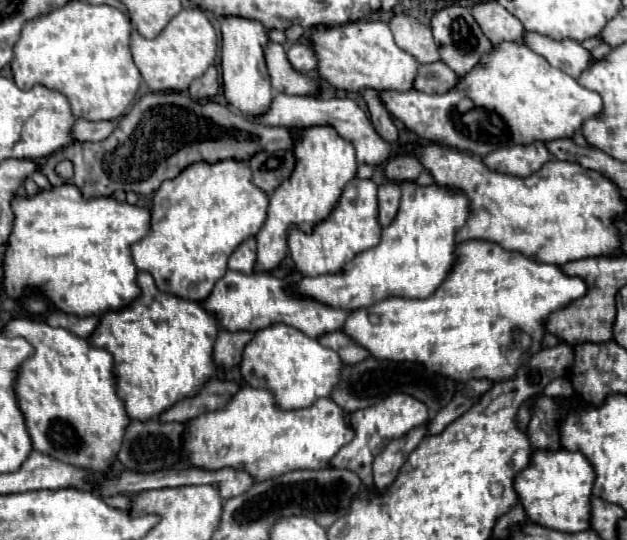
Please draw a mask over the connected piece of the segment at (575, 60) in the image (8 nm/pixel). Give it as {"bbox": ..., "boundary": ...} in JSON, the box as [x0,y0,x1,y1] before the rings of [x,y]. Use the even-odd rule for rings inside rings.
{"bbox":[525,33,593,79],"boundary":[[[527,33],[525,45],[529,45],[535,53],[543,55],[553,67],[559,67],[561,71],[567,71],[567,75],[571,75],[575,79],[593,61],[591,51],[585,49],[579,41],[573,41],[573,39],[555,41],[555,39],[547,39],[543,35]]]}

